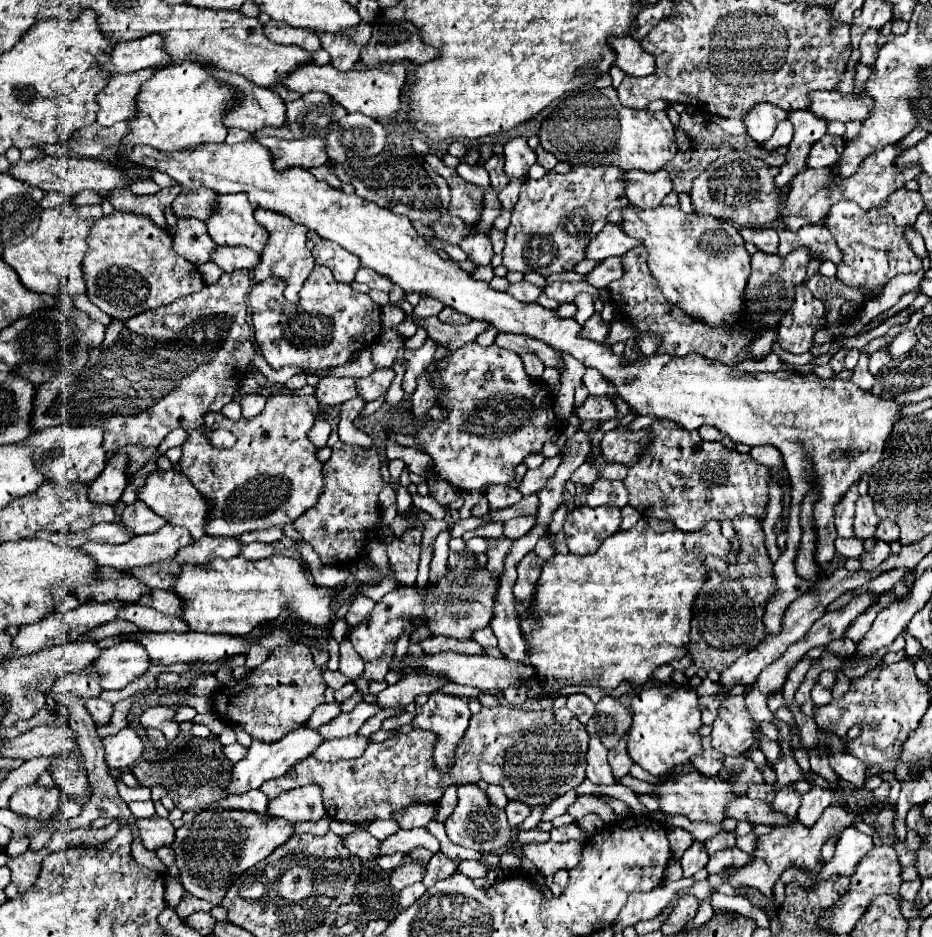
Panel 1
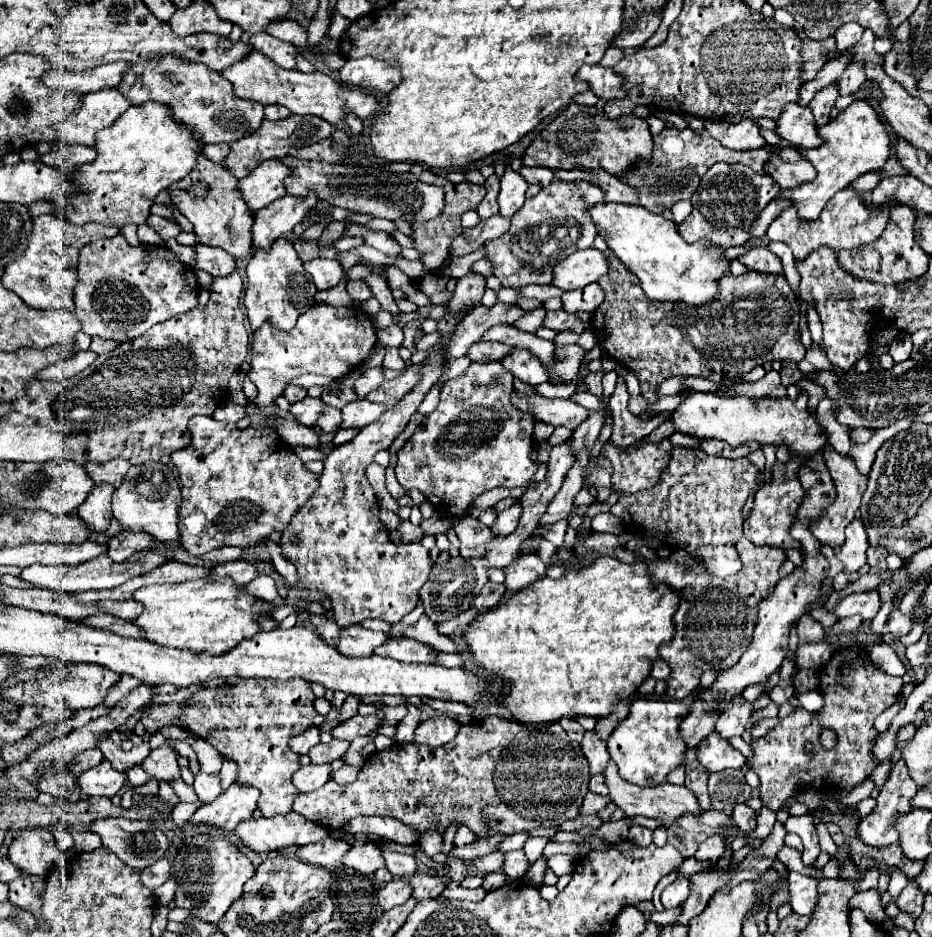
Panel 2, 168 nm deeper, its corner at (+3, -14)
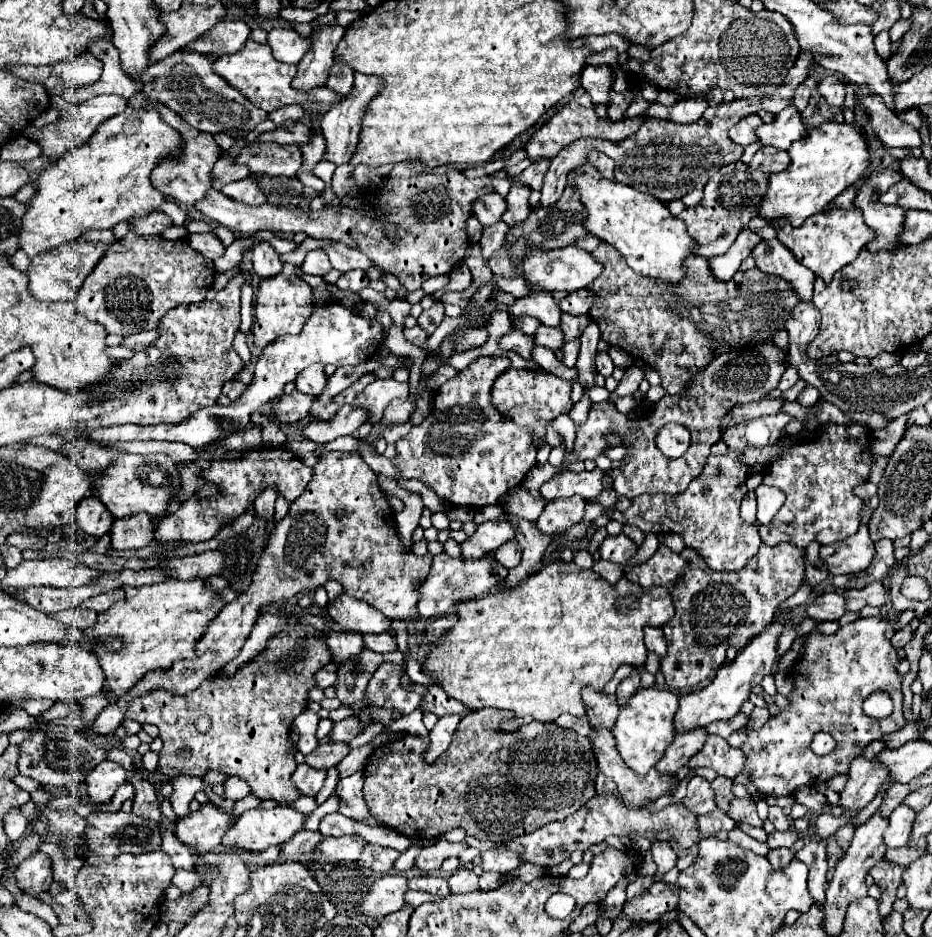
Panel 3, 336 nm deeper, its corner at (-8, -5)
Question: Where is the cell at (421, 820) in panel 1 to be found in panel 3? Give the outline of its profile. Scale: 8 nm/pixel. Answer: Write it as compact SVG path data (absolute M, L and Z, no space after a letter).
M356 771L354 775L338 781L336 785L336 795L340 797L338 813L356 821L366 821L370 817L370 811L366 809L364 797L360 791L360 777L362 777L362 771Z

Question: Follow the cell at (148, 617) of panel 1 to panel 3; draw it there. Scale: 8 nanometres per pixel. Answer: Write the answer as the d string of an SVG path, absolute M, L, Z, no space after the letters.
M68 609L68 611L58 611L58 613L52 613L50 615L52 619L56 619L56 621L62 621L62 623L66 623L66 625L70 625L72 629L80 629L80 631L84 631L86 627L90 627L90 625L94 625L94 621L96 621L96 613L94 611L84 611L84 609Z

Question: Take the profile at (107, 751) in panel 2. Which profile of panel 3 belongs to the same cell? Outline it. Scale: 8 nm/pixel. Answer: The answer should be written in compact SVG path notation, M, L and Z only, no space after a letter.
M136 771L136 775L132 777L130 783L136 787L132 811L144 819L150 819L150 821L162 825L162 811L160 811L160 801L156 795L156 789L140 777L140 771Z

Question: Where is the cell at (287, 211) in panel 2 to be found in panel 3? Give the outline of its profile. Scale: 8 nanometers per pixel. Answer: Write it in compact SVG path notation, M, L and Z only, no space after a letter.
M260 241L254 249L252 249L252 267L254 267L254 273L260 277L260 279L270 279L274 275L278 275L282 271L282 261L278 259L278 253L266 243L266 241Z

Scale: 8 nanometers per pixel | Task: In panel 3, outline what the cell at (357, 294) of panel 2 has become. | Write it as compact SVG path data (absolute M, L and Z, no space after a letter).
M346 271L344 275L338 277L336 281L338 289L348 289L348 291L360 291L364 287L368 287L368 279L364 275L364 271Z

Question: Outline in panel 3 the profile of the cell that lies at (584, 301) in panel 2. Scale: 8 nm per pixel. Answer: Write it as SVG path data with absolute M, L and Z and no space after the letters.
M582 289L578 293L570 293L568 297L564 297L558 307L562 313L570 313L570 315L586 315L590 305L594 303L594 293L590 293L588 289Z

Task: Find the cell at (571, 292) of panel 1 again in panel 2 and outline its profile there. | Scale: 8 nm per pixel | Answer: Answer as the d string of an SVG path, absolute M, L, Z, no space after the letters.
M547 310L547 316L545 316L545 322L543 326L547 328L553 328L553 330L575 330L577 334L581 334L585 330L583 322L579 320L577 314L571 314L567 310Z

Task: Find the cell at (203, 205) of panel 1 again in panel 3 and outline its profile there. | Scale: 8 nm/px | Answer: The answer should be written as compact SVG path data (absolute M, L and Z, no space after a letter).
M160 211L148 213L146 217L140 217L140 219L130 219L130 231L134 231L140 237L162 233L168 225L172 225L172 219Z

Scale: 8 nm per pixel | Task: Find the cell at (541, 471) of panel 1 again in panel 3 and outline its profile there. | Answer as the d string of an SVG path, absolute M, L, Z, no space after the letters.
M500 515L494 521L486 521L476 529L474 535L470 535L464 543L460 543L460 557L462 559L482 559L490 553L494 553L502 543L508 539L514 539L514 527L510 527L510 521L506 521L506 515Z

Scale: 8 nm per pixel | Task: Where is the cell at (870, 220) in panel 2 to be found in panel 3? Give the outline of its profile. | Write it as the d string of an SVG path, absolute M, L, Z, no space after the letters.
M852 207L850 211L834 209L832 213L816 213L814 217L806 219L802 227L786 225L786 221L774 221L774 229L778 231L778 241L792 251L796 261L808 267L826 285L832 281L838 269L852 263L858 257L860 249L874 239L874 231L864 223L862 211L856 207Z

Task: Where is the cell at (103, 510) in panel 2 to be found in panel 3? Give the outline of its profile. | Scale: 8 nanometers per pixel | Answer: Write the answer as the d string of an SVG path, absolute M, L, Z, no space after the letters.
M88 497L78 503L76 521L84 533L102 537L112 529L114 517L110 517L110 511L96 497Z

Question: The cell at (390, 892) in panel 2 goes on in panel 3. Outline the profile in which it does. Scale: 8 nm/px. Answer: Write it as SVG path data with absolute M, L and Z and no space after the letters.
M384 875L378 879L364 901L358 905L360 915L366 917L386 917L404 907L404 893L408 889L408 879L398 875Z

